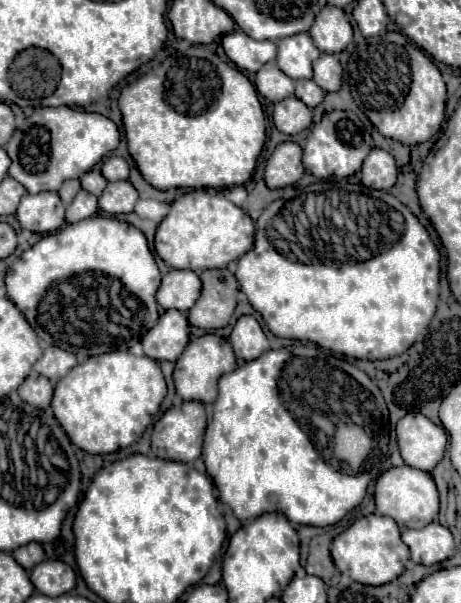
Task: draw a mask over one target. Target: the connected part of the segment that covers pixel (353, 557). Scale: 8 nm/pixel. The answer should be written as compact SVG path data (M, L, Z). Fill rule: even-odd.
M370 514L364 518L358 518L348 530L338 534L332 542L332 558L336 568L350 576L354 582L380 586L386 582L392 582L396 576L404 572L404 564L410 558L408 546L400 540L398 524L392 518L386 518L382 514Z

